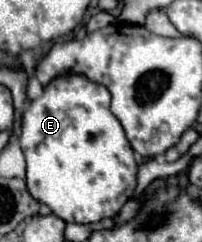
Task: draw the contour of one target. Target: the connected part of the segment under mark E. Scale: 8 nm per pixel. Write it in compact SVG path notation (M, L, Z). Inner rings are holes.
M65 73L47 83L43 95L33 99L23 111L23 133L19 141L27 161L27 189L33 199L47 205L65 223L97 223L105 217L115 217L135 191L135 153L109 105L111 95L105 85L93 83L79 73Z

